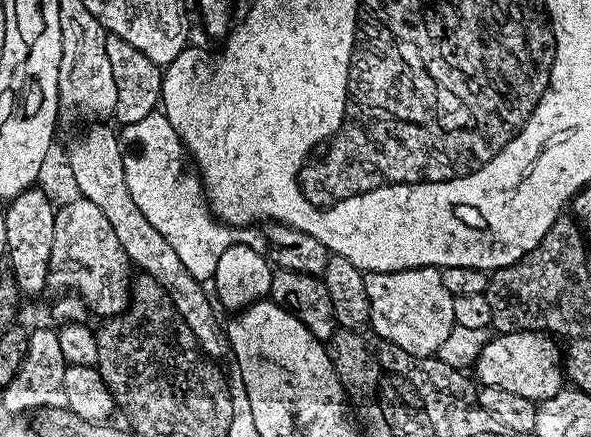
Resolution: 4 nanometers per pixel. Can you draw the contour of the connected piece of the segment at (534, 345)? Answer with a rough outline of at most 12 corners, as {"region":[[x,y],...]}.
{"region":[[541,331],[495,334],[472,371],[535,401],[564,387],[564,355]]}

